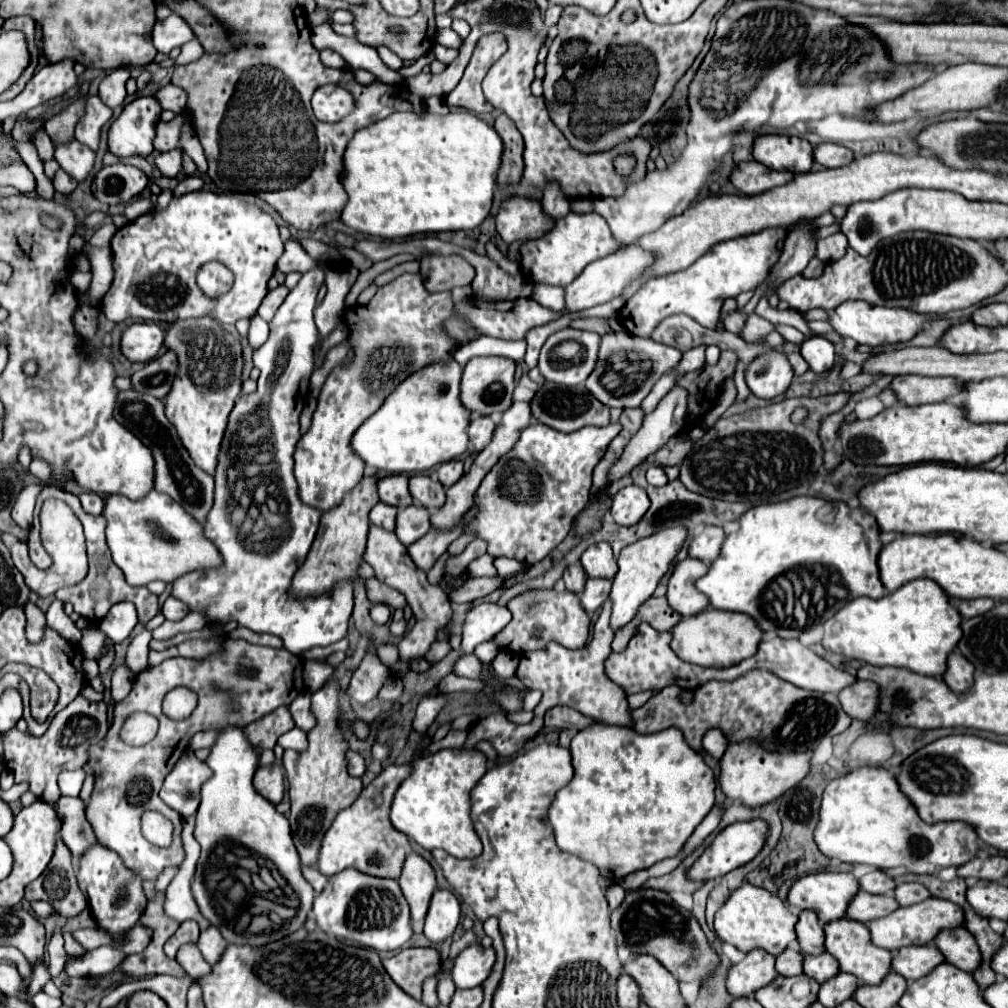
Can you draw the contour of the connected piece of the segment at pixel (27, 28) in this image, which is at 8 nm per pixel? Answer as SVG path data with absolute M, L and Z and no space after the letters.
M10 17L10 19L6 19L4 25L2 25L2 31L4 31L4 29L6 29L6 31L10 31L10 29L20 29L20 31L24 31L24 33L26 33L26 39L28 39L28 49L30 49L30 53L32 53L32 63L30 63L30 67L26 69L24 77L20 79L20 87L12 87L12 89L10 89L10 91L16 91L16 95L18 95L18 93L24 91L26 83L30 81L30 77L36 73L36 67L38 67L36 23L34 23L34 19L30 19L30 17Z

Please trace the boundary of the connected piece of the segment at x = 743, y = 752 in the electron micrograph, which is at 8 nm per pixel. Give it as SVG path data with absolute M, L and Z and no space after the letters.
M754 739L742 743L730 743L724 757L720 759L720 787L728 801L742 801L748 807L766 805L778 799L784 791L800 783L810 773L810 751L804 753L782 753L766 751Z

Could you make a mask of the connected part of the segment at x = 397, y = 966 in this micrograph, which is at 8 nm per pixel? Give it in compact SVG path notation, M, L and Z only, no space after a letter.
M410 947L382 961L392 981L410 997L422 997L422 983L440 971L440 953L432 947Z

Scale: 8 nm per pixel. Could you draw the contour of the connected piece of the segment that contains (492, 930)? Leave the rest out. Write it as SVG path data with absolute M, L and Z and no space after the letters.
M488 917L488 919L484 921L484 931L486 931L486 935L492 937L494 947L500 947L500 945L504 947L502 935L500 935L500 929L498 929L498 919L496 919L496 917Z

